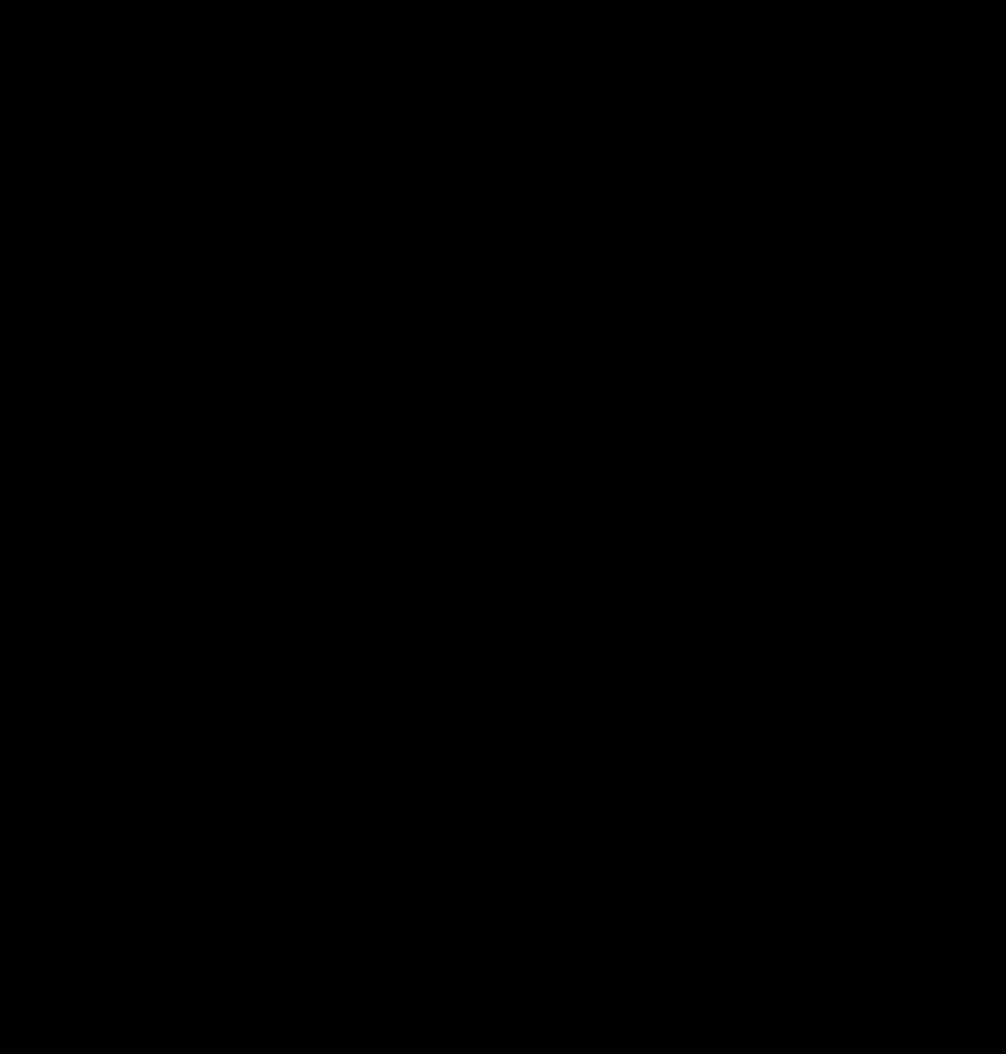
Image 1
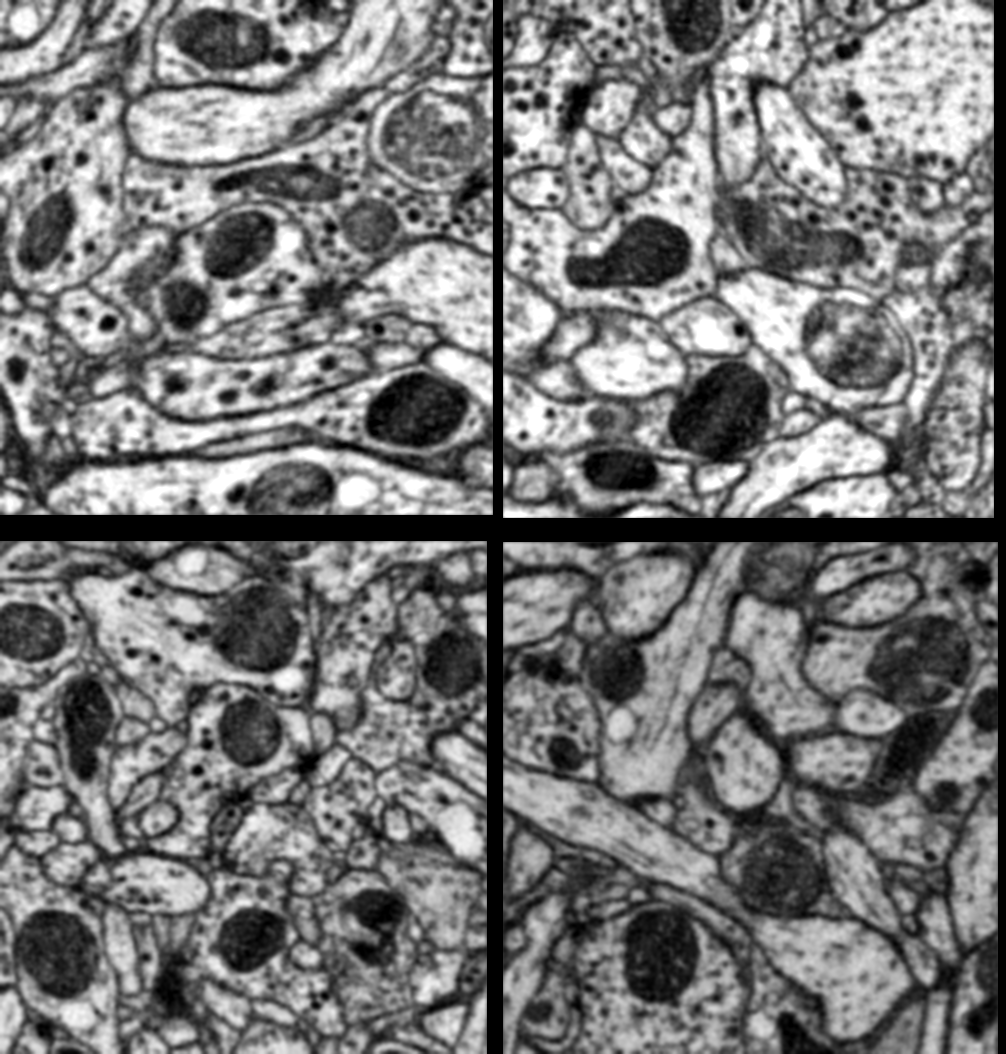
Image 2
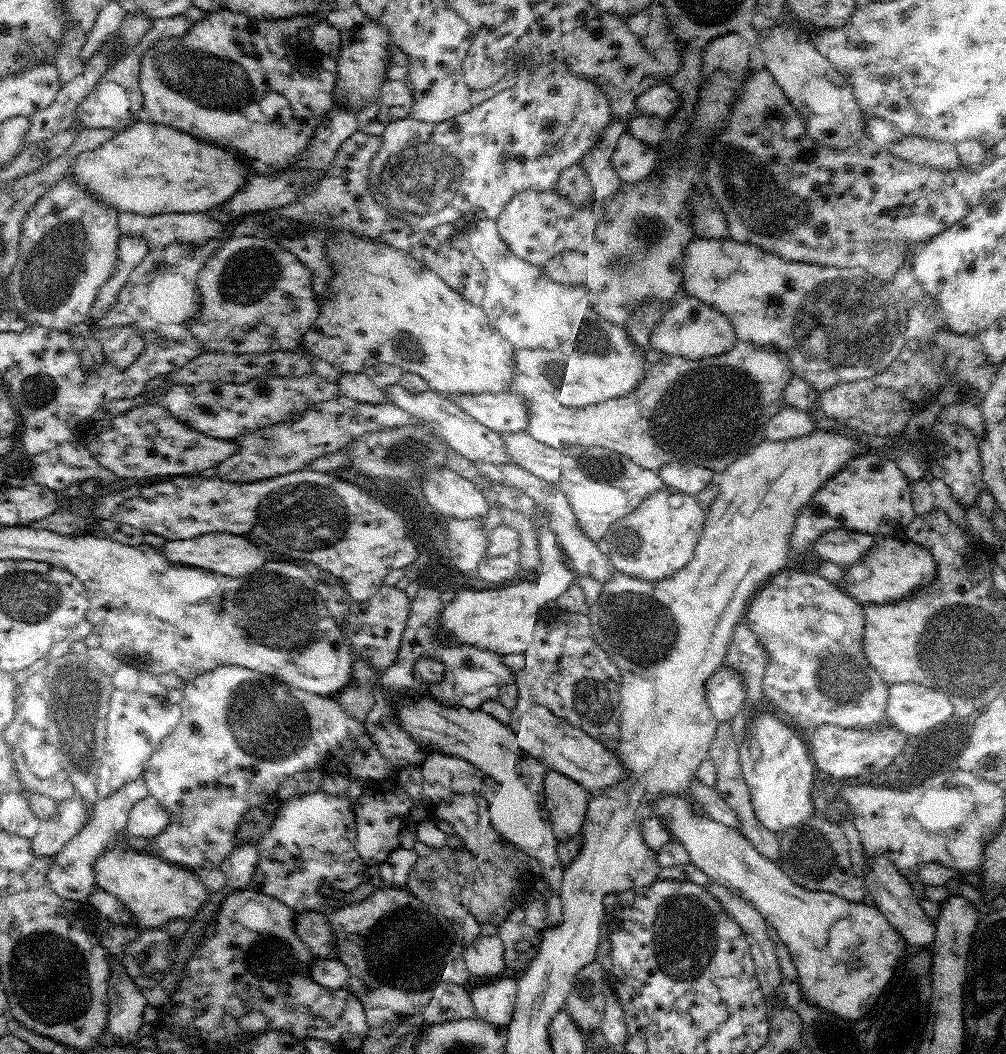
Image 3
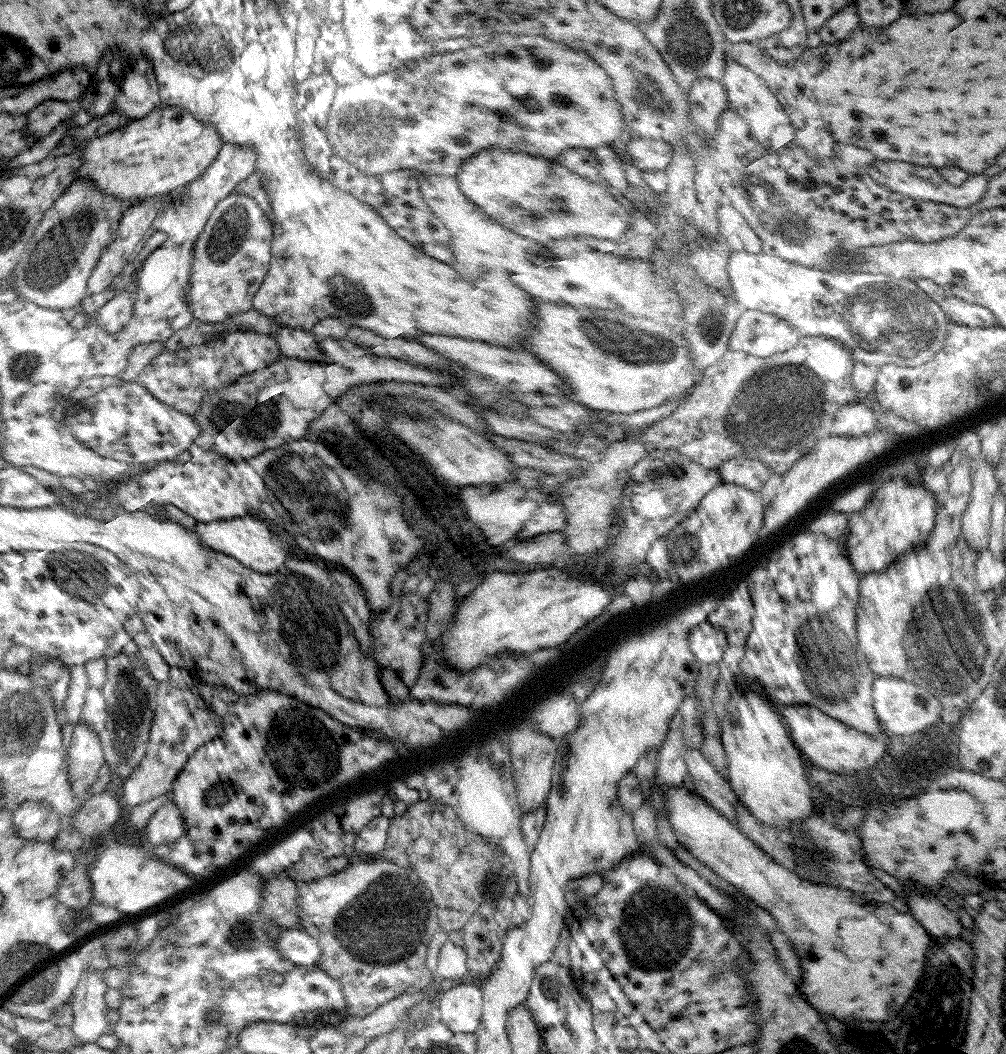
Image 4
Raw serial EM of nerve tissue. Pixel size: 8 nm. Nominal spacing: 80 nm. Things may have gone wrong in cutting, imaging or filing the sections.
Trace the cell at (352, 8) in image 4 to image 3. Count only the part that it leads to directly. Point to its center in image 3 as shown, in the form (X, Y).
(438, 44)

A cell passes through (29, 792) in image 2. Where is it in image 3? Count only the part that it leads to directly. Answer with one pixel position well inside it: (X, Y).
(15, 813)

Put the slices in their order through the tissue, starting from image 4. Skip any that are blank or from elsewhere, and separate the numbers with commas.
4, 3, 2

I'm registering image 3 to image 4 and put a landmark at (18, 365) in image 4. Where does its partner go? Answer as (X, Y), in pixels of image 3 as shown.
(33, 388)

